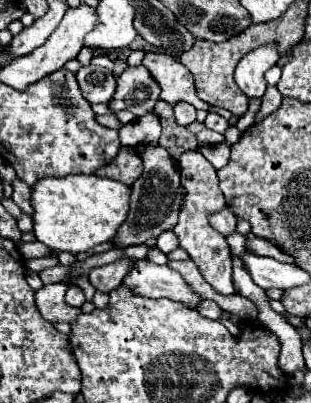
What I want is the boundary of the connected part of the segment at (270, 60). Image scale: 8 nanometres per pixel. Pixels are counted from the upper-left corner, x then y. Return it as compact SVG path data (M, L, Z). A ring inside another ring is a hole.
M264 44L256 48L254 52L248 52L236 66L234 80L238 88L248 98L262 98L262 92L266 90L264 72L272 68L278 60L278 44Z

